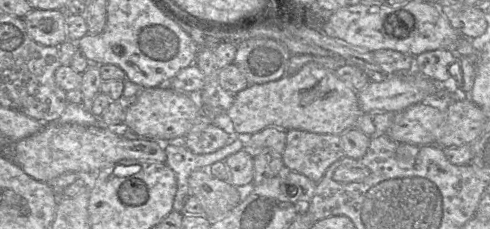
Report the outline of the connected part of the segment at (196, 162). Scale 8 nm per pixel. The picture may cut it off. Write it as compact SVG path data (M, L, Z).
M237 137L232 143L208 154L195 154L184 143L185 138L158 141L166 152L166 164L175 172L177 192L173 203L173 211L184 212L184 206L190 195L189 177L193 171L209 169L217 161L225 161L227 157L246 148L246 138Z

